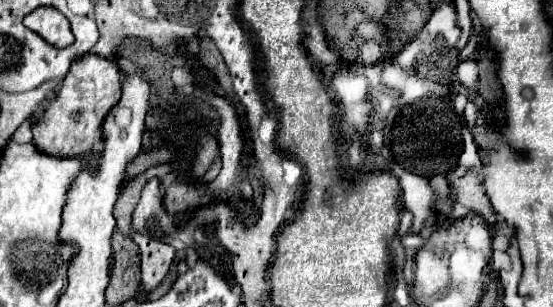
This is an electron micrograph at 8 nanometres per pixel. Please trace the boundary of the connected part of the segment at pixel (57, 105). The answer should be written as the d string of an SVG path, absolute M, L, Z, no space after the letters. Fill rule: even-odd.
M89 53L73 61L67 77L61 83L57 97L43 111L37 125L33 125L33 145L37 147L37 151L51 157L81 157L83 163L93 163L91 155L93 153L97 155L97 151L101 151L101 123L105 123L105 115L109 115L109 111L117 105L117 99L121 99L121 75L113 59L105 59ZM73 113L77 113L79 119L73 119Z

